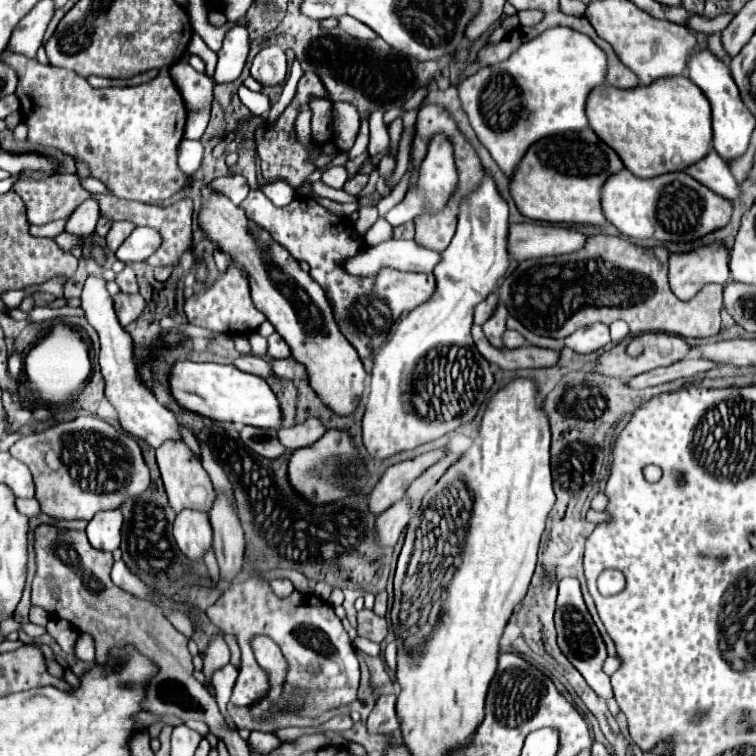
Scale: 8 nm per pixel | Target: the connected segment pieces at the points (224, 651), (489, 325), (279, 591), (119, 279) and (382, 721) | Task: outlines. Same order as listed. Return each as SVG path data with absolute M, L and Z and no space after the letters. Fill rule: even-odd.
M214 636L210 640L208 648L204 650L204 658L202 660L204 660L202 672L206 676L204 686L212 694L212 698L216 698L216 692L214 692L214 686L212 686L212 674L230 662L230 650L226 648L226 642L224 642L222 636Z
M500 302L500 304L496 306L494 314L490 316L490 320L482 326L488 342L490 342L492 346L496 346L496 348L502 348L502 334L504 334L504 330L506 330L506 316L508 316L508 310L506 310L506 306Z
M276 578L276 580L272 580L272 582L270 582L270 588L272 588L272 590L274 590L274 594L276 594L276 596L280 596L280 598L290 596L290 594L294 592L292 582L290 582L290 580L286 580L286 578Z
M124 268L122 272L116 274L116 284L120 286L122 292L128 292L128 294L134 294L138 292L138 284L136 284L136 274L132 268Z
M394 694L380 696L368 718L368 732L384 734L384 732L398 730L398 726L400 726L400 720L396 716L396 696Z

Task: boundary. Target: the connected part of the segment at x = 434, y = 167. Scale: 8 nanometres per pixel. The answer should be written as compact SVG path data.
M438 134L438 136L432 138L432 142L428 146L428 154L426 154L426 158L422 162L422 168L420 168L418 182L420 182L420 186L410 188L406 192L404 200L384 216L394 228L404 224L404 222L410 222L414 216L418 216L422 212L438 212L438 208L442 208L442 204L446 204L450 192L454 190L458 178L456 178L456 168L454 168L454 158L452 158L452 146L450 146L446 136Z

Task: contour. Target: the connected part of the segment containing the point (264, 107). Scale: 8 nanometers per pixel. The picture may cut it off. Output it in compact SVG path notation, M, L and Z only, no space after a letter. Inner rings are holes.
M244 84L238 88L238 96L242 100L244 106L248 106L248 110L256 116L264 116L268 110L270 110L270 100L268 96L260 94L260 92L252 92L248 90Z

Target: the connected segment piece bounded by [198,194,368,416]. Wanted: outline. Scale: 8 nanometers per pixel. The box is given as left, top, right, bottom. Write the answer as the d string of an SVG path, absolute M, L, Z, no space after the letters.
M216 194L208 196L198 220L206 236L248 272L254 306L286 340L292 358L306 368L308 384L314 388L322 404L338 416L350 416L358 408L366 390L368 374L358 352L338 330L324 290L298 266L298 260L294 260L286 248L274 242L266 230L248 220L244 210L234 206L228 198Z

